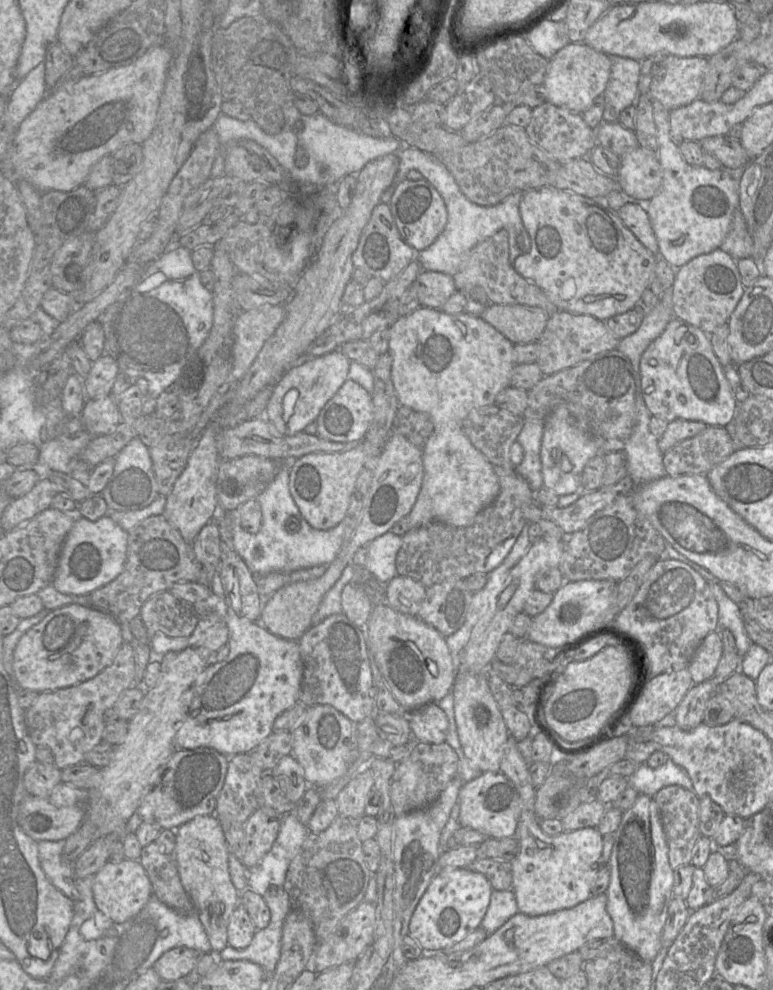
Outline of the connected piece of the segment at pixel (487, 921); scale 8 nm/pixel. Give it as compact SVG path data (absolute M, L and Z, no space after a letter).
M493 890L488 909L481 922L481 927L492 934L518 913L515 894L512 890Z

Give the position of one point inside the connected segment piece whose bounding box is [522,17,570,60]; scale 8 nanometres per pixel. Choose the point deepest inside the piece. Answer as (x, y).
(548, 37)

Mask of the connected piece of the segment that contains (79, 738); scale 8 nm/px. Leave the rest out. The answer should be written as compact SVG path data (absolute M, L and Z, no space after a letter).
M124 642L113 662L95 677L74 686L39 693L25 711L28 735L37 746L48 747L54 755L55 766L62 770L86 763L86 755L103 742L106 727L104 712L112 708L123 691L135 680L133 646Z

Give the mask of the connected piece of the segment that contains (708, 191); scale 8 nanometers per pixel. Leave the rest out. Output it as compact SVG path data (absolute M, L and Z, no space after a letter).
M653 100L653 116L657 129L657 157L662 169L662 184L656 195L645 204L654 231L659 258L671 267L680 268L693 258L719 249L733 214L739 208L739 172L720 168L694 167L683 159L678 143L670 136L669 111Z

